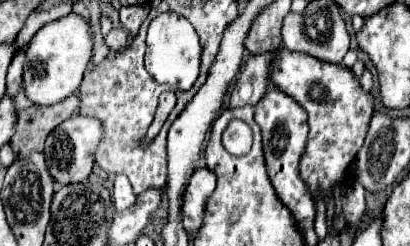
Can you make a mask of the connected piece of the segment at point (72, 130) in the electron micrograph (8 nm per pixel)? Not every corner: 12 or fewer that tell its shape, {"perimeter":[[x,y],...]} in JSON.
{"perimeter":[[72,116],[46,138],[54,180],[86,180],[104,134],[96,118]]}

